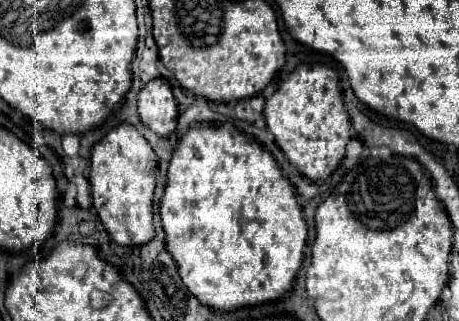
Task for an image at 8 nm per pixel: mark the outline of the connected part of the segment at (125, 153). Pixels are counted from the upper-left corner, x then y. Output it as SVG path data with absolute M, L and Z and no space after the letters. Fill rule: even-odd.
M114 126L90 152L90 188L94 208L110 232L114 242L122 246L140 246L154 236L152 226L152 200L156 188L156 154L148 146L148 140L132 126Z

